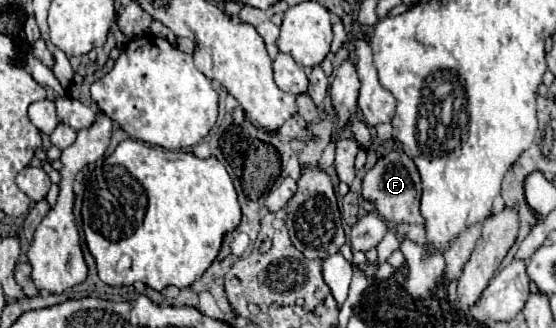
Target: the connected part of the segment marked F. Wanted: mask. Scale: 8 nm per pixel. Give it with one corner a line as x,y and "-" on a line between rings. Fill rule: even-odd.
392,150
378,158
374,168
370,168
362,178
362,198
368,200
374,210
386,222
408,222
408,224
424,224
420,216
420,174
416,164
402,150

